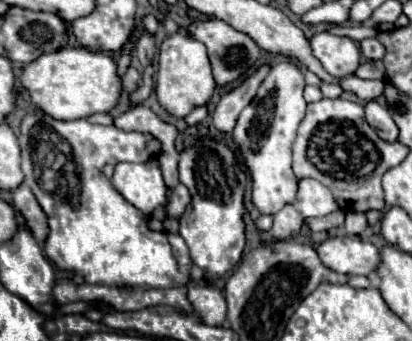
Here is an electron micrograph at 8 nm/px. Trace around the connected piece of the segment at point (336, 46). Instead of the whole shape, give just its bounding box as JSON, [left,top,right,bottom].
[310,32,360,78]

